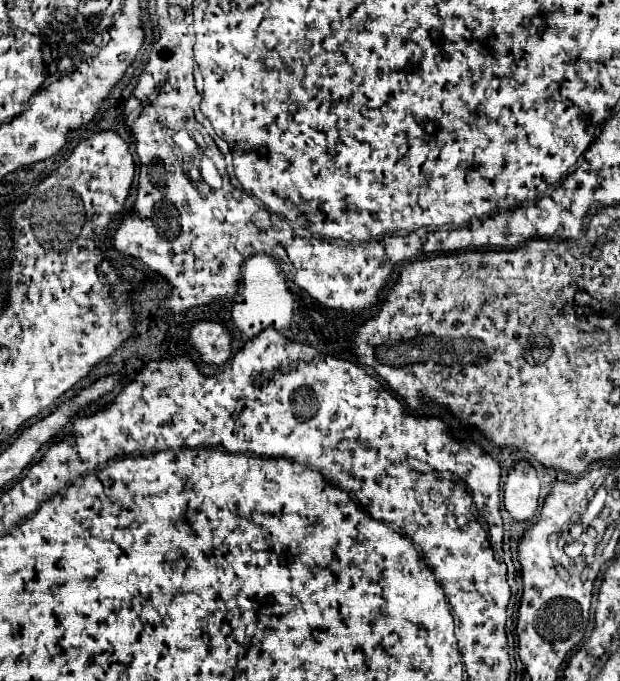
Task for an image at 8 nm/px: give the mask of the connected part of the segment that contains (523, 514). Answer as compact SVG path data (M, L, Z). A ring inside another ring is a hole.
M519 459L505 481L505 509L515 521L531 521L539 507L539 477L535 467Z

